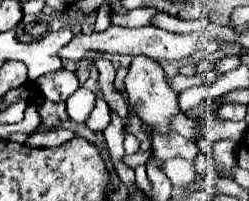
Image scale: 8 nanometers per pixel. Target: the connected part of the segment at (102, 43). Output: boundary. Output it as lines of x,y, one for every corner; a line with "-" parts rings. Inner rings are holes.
111,26
107,28
105,32
101,34
91,34
91,36
85,36
85,42
83,42
83,36
79,38
73,38
65,48
59,50
59,58
61,60
81,60
85,58
85,54
89,50
95,50
95,52
101,52
101,54
131,54
131,56
137,56
137,54
145,54
145,56
151,56
155,60
183,60
183,58
189,58
193,54
193,44
195,44
195,50
199,48
203,40
203,34
197,32
197,34
173,34
173,32
167,32
167,30
161,30
161,28
121,28
121,26

